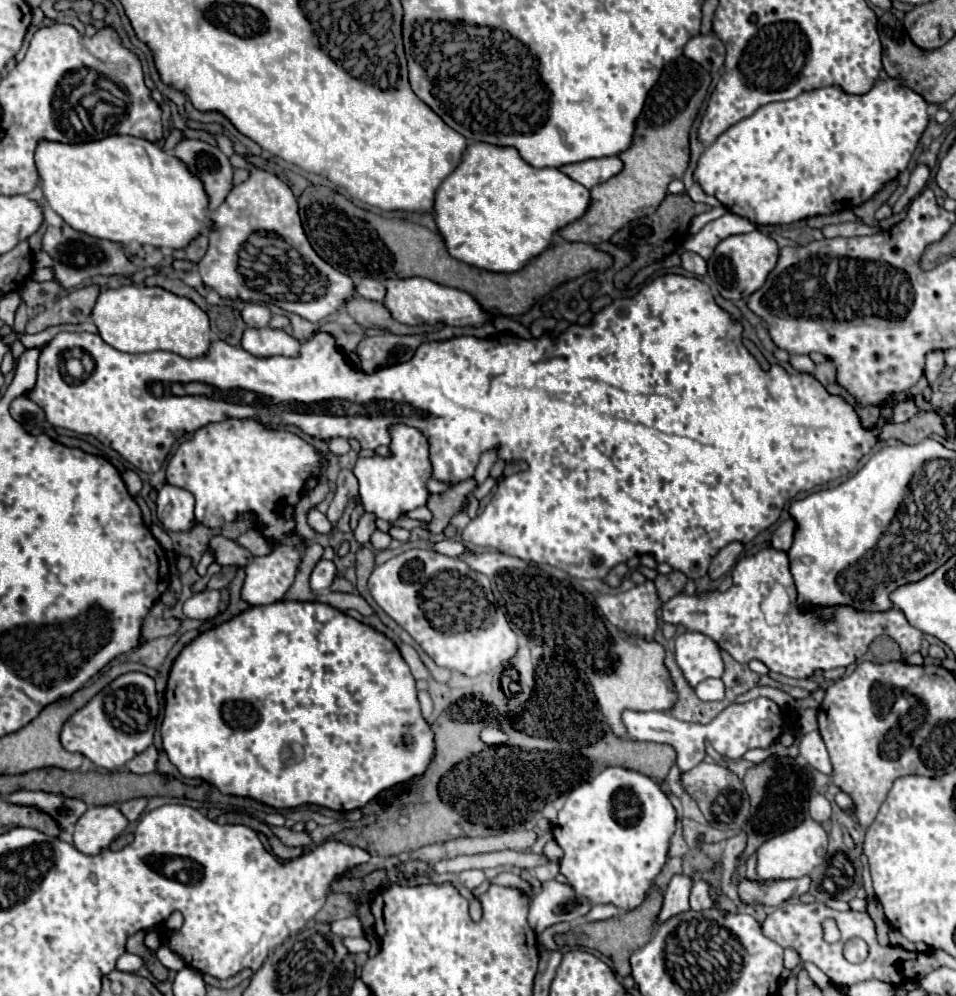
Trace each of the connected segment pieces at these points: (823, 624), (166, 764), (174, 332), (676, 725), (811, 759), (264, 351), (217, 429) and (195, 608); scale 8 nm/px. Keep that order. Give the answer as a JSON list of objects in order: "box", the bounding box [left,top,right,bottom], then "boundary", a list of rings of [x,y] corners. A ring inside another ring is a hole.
[{"box":[662,548,922,678],"boundary":[[[764,548],[760,552],[756,552],[750,558],[742,558],[736,562],[734,566],[734,582],[726,592],[720,590],[708,590],[704,594],[676,594],[674,598],[670,598],[664,606],[662,606],[662,620],[670,622],[670,624],[682,624],[686,630],[692,632],[700,632],[708,638],[712,638],[722,650],[726,650],[736,662],[750,662],[750,660],[760,660],[762,664],[766,664],[772,672],[780,672],[784,676],[792,676],[792,678],[810,678],[816,670],[830,670],[830,668],[838,668],[838,666],[850,666],[854,664],[858,658],[862,658],[870,646],[870,642],[876,636],[890,636],[892,640],[896,640],[896,644],[902,650],[902,660],[906,660],[910,654],[920,652],[920,642],[922,642],[922,632],[912,628],[908,624],[908,620],[904,618],[904,614],[898,608],[890,608],[884,612],[862,612],[856,610],[852,606],[816,606],[816,608],[796,608],[794,614],[786,614],[782,624],[768,624],[760,604],[762,600],[768,596],[770,588],[774,584],[782,584],[788,594],[792,596],[792,602],[796,602],[796,586],[790,574],[790,562],[788,562],[788,554],[776,548]],[[828,610],[848,610],[848,628],[838,624],[836,620],[828,620]]]},{"box":[158,752,182,780],"boundary":[[[160,752],[160,758],[158,758],[158,772],[160,774],[168,774],[168,776],[174,776],[178,780],[182,780],[182,774],[178,772],[178,768],[168,760],[168,756],[164,752]]]},{"box":[92,286,212,358],"boundary":[[[122,286],[102,290],[94,304],[92,320],[98,326],[102,340],[120,352],[140,354],[168,350],[184,358],[202,358],[208,354],[212,344],[212,330],[208,326],[206,312],[190,298],[176,296],[158,286]]]},{"box":[622,712,706,774],"boundary":[[[624,712],[622,720],[628,728],[630,738],[634,740],[652,740],[674,746],[678,754],[680,774],[686,772],[686,760],[690,764],[702,762],[702,740],[706,740],[706,732],[702,724],[680,722],[666,712]]]},{"box":[800,730,832,776],"boundary":[[[816,730],[802,736],[802,740],[800,740],[800,756],[812,768],[816,768],[818,772],[822,772],[826,776],[832,776],[832,764],[830,764],[830,758],[828,758],[828,750],[824,746],[822,736]]]},{"box":[242,328,300,358],"boundary":[[[246,328],[242,336],[242,348],[256,358],[270,356],[298,356],[300,342],[294,336],[288,336],[284,330],[272,328]]]},{"box":[166,418,326,606],"boundary":[[[226,418],[222,422],[212,422],[194,432],[194,436],[182,442],[168,462],[166,480],[172,486],[180,486],[188,490],[196,498],[196,520],[198,524],[220,530],[224,524],[234,522],[242,514],[256,516],[258,532],[264,540],[272,544],[272,550],[266,556],[256,556],[246,566],[246,580],[242,586],[240,598],[250,606],[266,606],[284,598],[286,590],[294,582],[294,574],[300,566],[302,552],[306,550],[304,538],[296,534],[294,526],[294,508],[304,494],[304,486],[310,478],[320,478],[326,470],[326,462],[322,452],[318,452],[312,444],[302,440],[300,436],[288,430],[270,430],[262,422],[254,418]],[[290,508],[290,528],[288,528],[288,514],[284,510]]]},{"box":[184,590,220,620],"boundary":[[[218,590],[198,592],[190,600],[186,600],[184,614],[186,614],[186,618],[196,618],[196,620],[212,618],[212,616],[218,614],[218,602],[220,602]]]}]

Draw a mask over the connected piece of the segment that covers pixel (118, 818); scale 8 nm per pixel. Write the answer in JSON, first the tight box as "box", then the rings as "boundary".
{"box":[74,806,128,856],"boundary":[[[92,806],[74,826],[74,846],[88,856],[96,856],[106,850],[126,826],[128,820],[116,806]]]}

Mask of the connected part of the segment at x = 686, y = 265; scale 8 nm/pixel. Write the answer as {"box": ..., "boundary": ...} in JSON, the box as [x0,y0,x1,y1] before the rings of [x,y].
{"box":[682,252,706,276],"boundary":[[[682,252],[682,268],[696,276],[706,276],[706,262],[694,252]]]}

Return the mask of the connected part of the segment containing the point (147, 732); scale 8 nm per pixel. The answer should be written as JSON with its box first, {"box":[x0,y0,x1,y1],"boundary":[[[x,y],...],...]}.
{"box":[62,672,160,770],"boundary":[[[128,672],[100,690],[84,708],[80,708],[62,728],[62,746],[80,752],[96,766],[116,770],[128,760],[152,746],[156,718],[160,712],[154,680],[144,672]]]}

